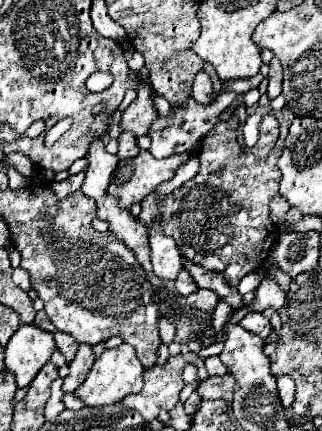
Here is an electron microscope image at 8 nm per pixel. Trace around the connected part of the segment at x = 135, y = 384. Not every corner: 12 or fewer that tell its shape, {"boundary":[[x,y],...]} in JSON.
{"boundary":[[134,347],[106,349],[76,397],[112,405],[142,389]]}

